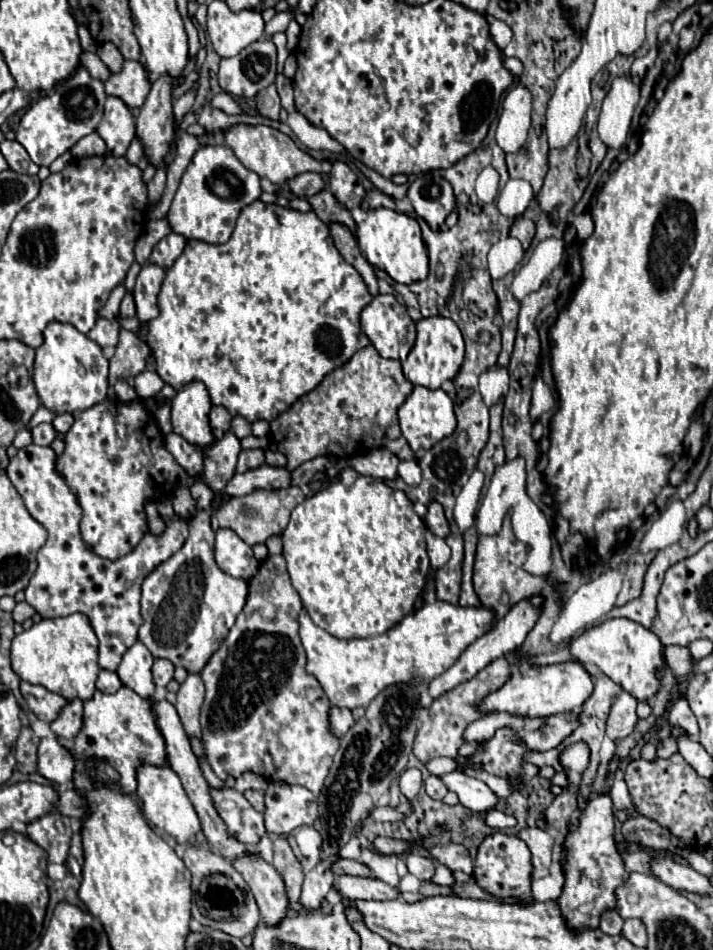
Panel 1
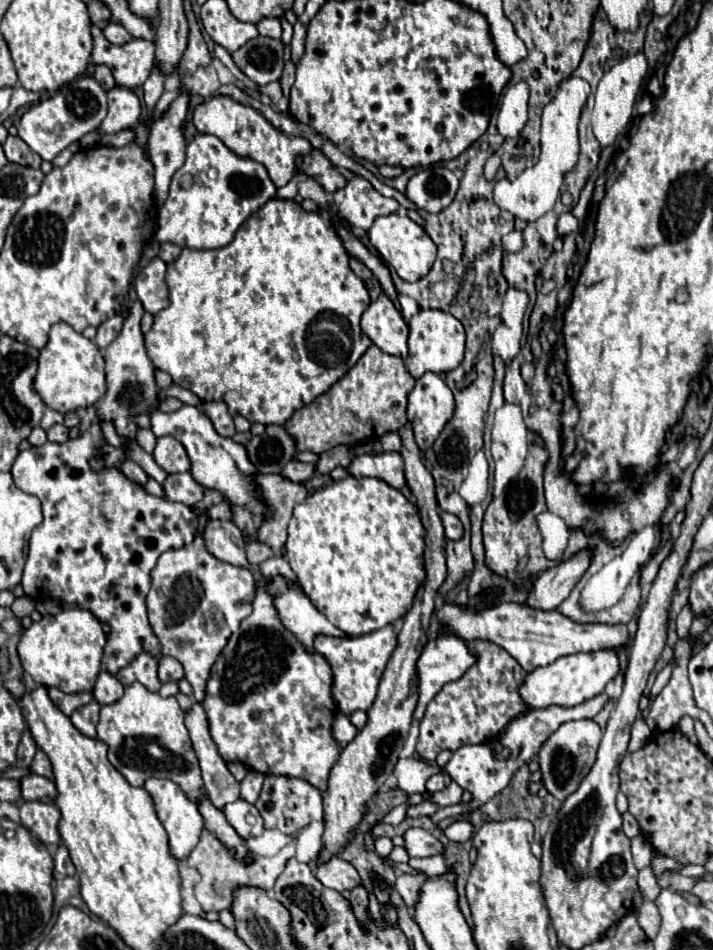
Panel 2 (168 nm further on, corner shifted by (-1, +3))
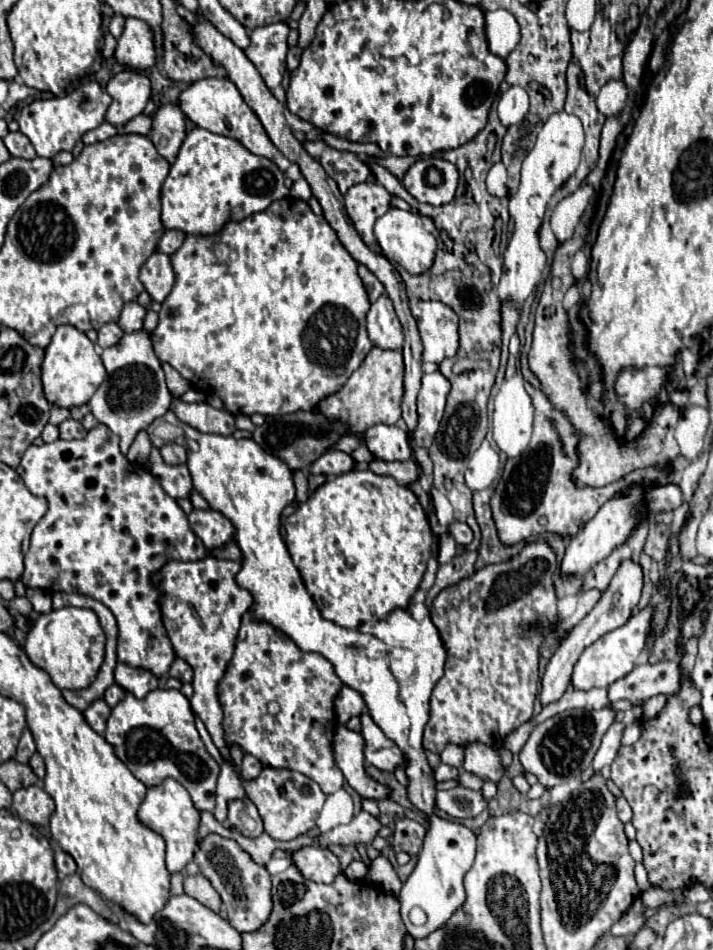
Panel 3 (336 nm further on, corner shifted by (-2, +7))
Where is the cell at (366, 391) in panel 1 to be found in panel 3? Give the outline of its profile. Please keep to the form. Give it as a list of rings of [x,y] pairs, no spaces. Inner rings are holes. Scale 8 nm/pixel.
[[[373,347],[357,371],[347,379],[347,383],[333,395],[327,395],[319,403],[319,413],[331,421],[343,421],[349,425],[347,433],[355,435],[367,431],[373,425],[385,423],[395,425],[401,417],[401,397],[403,397],[403,373],[405,365],[401,351],[385,351]]]

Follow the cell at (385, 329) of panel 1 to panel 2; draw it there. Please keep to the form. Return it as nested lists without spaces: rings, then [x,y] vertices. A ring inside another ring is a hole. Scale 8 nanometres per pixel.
[[[382,293],[362,315],[362,331],[388,355],[406,357],[408,325],[394,303]]]

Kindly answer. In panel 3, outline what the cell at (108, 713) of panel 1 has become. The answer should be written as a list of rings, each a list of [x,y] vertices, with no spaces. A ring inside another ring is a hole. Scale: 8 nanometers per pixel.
[[[157,689],[143,699],[127,693],[125,699],[111,709],[103,737],[113,745],[115,755],[129,771],[147,787],[161,783],[165,777],[173,777],[189,791],[191,801],[199,811],[213,811],[219,763],[207,753],[195,729],[191,705],[181,691]]]

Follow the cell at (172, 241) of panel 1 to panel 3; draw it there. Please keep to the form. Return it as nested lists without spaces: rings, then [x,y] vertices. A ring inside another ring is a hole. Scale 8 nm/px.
[[[165,231],[165,235],[161,237],[161,241],[157,245],[157,251],[165,253],[165,255],[173,255],[181,247],[183,239],[185,239],[183,231]]]

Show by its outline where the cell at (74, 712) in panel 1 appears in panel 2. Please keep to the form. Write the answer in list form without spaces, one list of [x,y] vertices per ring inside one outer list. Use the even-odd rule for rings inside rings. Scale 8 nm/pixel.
[[[94,699],[92,703],[76,709],[72,713],[72,723],[76,725],[76,729],[80,733],[84,733],[86,737],[96,737],[96,725],[98,725],[98,715],[100,715],[100,703]]]

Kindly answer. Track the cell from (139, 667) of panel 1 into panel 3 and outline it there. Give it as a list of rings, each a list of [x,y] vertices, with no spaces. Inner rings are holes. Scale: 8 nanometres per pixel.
[[[117,663],[115,683],[139,699],[159,687],[159,679],[151,671],[139,669],[139,667],[129,667],[125,663]]]

